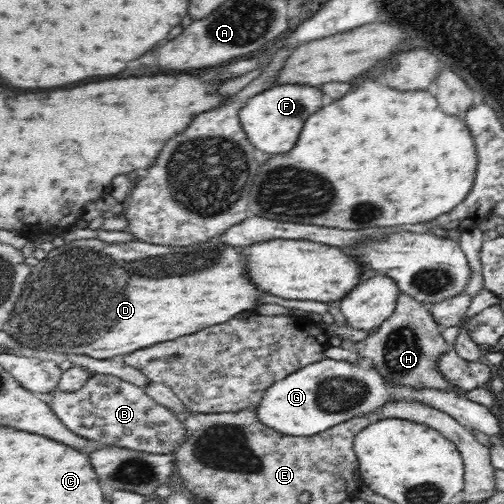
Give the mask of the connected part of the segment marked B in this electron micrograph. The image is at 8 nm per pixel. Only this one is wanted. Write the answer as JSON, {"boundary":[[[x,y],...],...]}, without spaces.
{"boundary":[[[93,374],[76,392],[56,389],[49,405],[68,430],[103,446],[148,454],[174,454],[188,438],[182,417],[148,396],[142,387],[114,375]]]}

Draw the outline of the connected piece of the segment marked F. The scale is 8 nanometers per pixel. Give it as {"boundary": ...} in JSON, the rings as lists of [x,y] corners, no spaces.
{"boundary":[[[282,84],[274,86],[262,94],[256,94],[248,100],[248,104],[240,110],[240,122],[248,140],[268,154],[284,154],[292,150],[298,140],[298,134],[304,126],[304,120],[324,106],[322,89],[318,86],[304,86],[304,84]]]}

